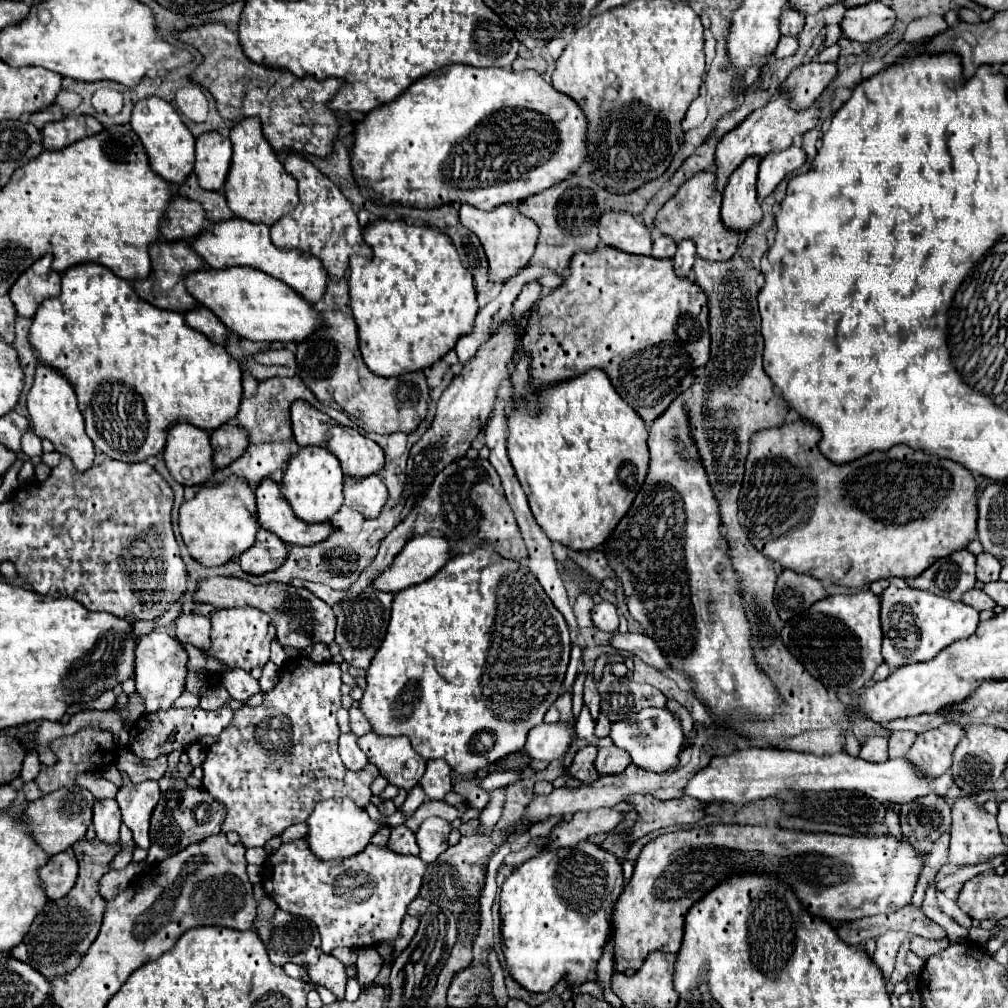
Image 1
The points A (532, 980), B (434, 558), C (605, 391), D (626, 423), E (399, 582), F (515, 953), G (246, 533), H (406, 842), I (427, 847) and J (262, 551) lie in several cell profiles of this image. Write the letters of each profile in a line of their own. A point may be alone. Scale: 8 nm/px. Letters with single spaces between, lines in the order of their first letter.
A F
B E
C D
G
H
I
J

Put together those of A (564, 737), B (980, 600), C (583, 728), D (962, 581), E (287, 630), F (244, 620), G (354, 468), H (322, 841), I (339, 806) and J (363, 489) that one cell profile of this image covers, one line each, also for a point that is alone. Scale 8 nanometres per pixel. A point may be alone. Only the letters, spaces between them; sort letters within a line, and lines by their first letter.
A
B
C
D
E
F
G
H I
J

